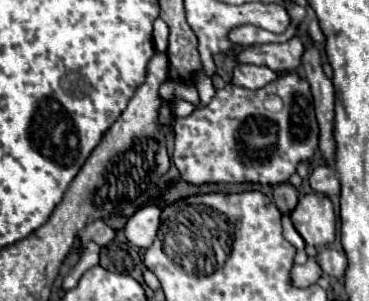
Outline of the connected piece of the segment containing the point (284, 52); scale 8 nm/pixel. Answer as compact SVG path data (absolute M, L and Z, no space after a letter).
M295 35L285 43L253 45L245 49L237 59L241 63L265 65L275 73L289 73L301 65L301 53L305 53L305 45L303 45L303 39Z

